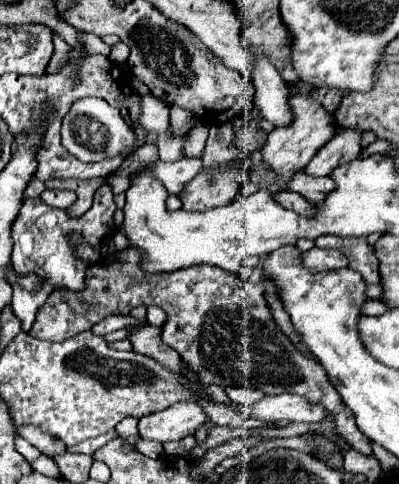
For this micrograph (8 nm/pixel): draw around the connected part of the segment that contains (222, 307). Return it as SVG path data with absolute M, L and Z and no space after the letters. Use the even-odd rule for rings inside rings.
M135 248L115 252L87 270L87 290L53 290L39 308L39 318L35 318L29 334L41 340L63 342L89 330L109 314L129 314L135 306L155 304L167 312L167 322L161 328L163 342L179 352L199 376L201 384L217 384L221 388L251 386L263 394L287 392L303 396L311 404L321 404L327 410L337 434L341 434L351 448L361 454L371 454L369 440L357 430L355 416L331 386L325 370L315 358L301 352L289 336L283 334L277 322L273 322L263 286L251 282L247 282L247 286L237 286L237 274L211 264L149 274L139 268L142 256Z

